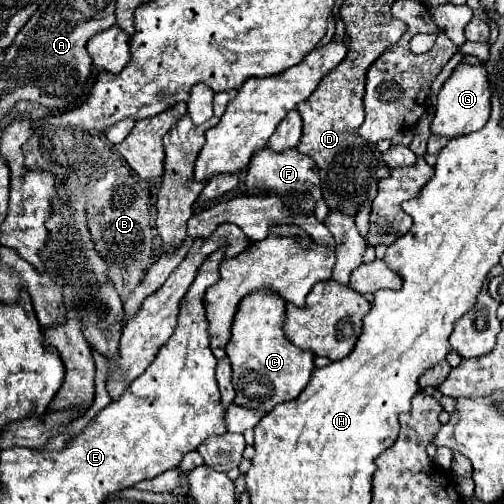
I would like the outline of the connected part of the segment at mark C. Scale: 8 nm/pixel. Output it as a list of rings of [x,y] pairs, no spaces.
[[[256,291],[240,303],[240,311],[232,323],[232,339],[226,353],[232,363],[232,383],[236,389],[234,403],[268,415],[276,405],[296,399],[308,385],[314,371],[314,353],[296,347],[284,333],[286,303],[268,291]]]

